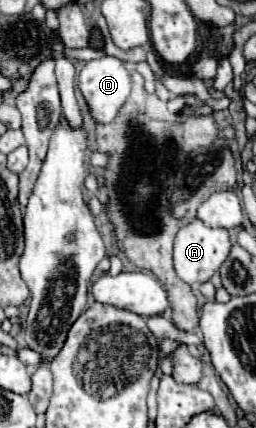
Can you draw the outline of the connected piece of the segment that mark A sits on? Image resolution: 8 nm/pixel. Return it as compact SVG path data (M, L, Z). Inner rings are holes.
M192 220L190 224L180 228L180 232L176 234L176 240L174 240L174 270L176 270L176 276L182 282L190 284L190 286L210 280L212 274L228 258L230 246L232 246L232 242L230 242L228 230L210 228L204 222L200 222L200 220Z

